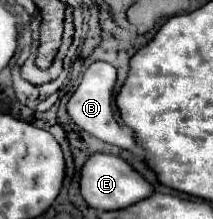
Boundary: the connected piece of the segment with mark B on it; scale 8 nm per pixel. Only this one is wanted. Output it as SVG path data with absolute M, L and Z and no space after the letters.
M104 61L92 63L86 69L86 73L84 73L80 85L78 85L78 89L72 93L66 109L68 109L70 119L80 129L84 129L86 133L98 137L104 143L110 143L110 145L116 145L116 147L122 147L122 149L130 151L130 149L134 149L136 141L134 141L132 135L128 135L128 133L124 133L120 129L120 125L116 123L114 113L112 113L112 89L114 89L114 83L116 83L116 69L110 63L104 63Z

